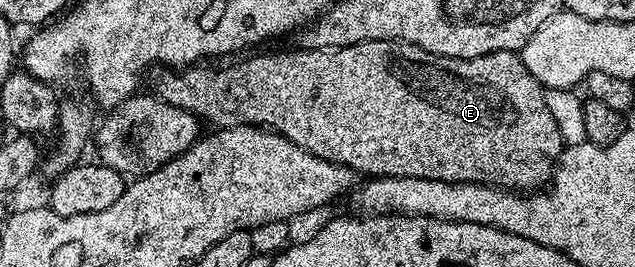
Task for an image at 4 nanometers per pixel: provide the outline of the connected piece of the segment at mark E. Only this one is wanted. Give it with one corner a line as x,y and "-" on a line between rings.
367,40
366,42
358,42
354,46
342,46
341,48
306,48
301,47
300,52
268,52
265,56
252,56
249,60
240,60
237,64
232,64
229,68
208,68
212,66
189,66
179,70
160,70
160,73
152,80
151,91
157,100
166,102
175,108
181,108
187,112
193,112
201,121
209,120
212,126
216,128
233,128
239,124
252,124
256,128
266,128
276,132
279,136
285,136
290,142
294,142
294,146
298,146
302,150
306,150
310,154
314,154
323,160
329,160
335,164
341,164
347,168
352,168
361,177
375,178
378,176
405,176
406,178
434,178
435,180
449,180
450,182
474,182
475,184
494,184
505,190
540,190
545,187
552,179
554,171
554,162
559,160
560,153
564,151
566,145
562,134
558,134
558,125
554,122
550,110
546,106
546,98
544,97
545,89
538,81
532,77
526,70
526,66
520,60
519,55
515,52
491,52
490,54
482,54
478,58
450,58
449,56
435,56
426,50
422,50
416,44
402,44
398,40

